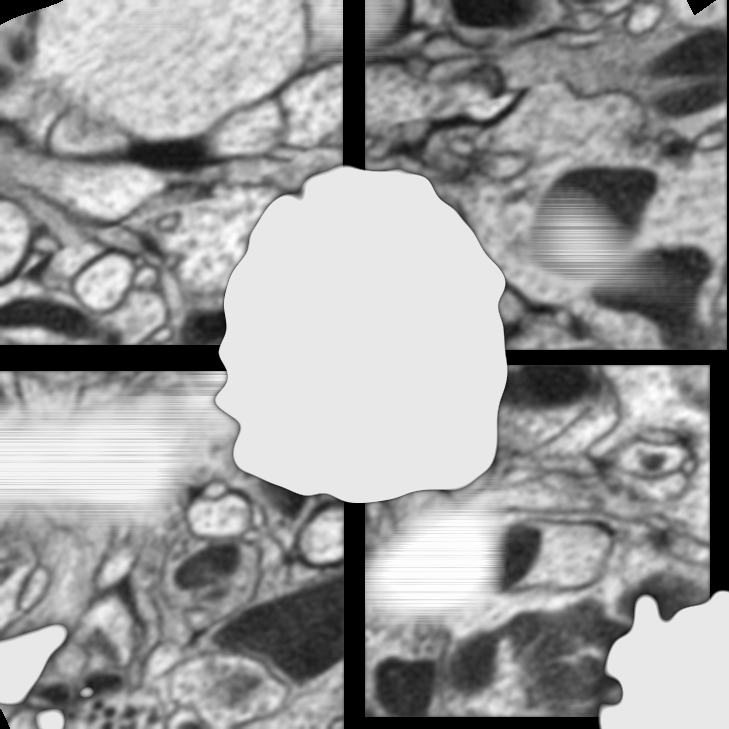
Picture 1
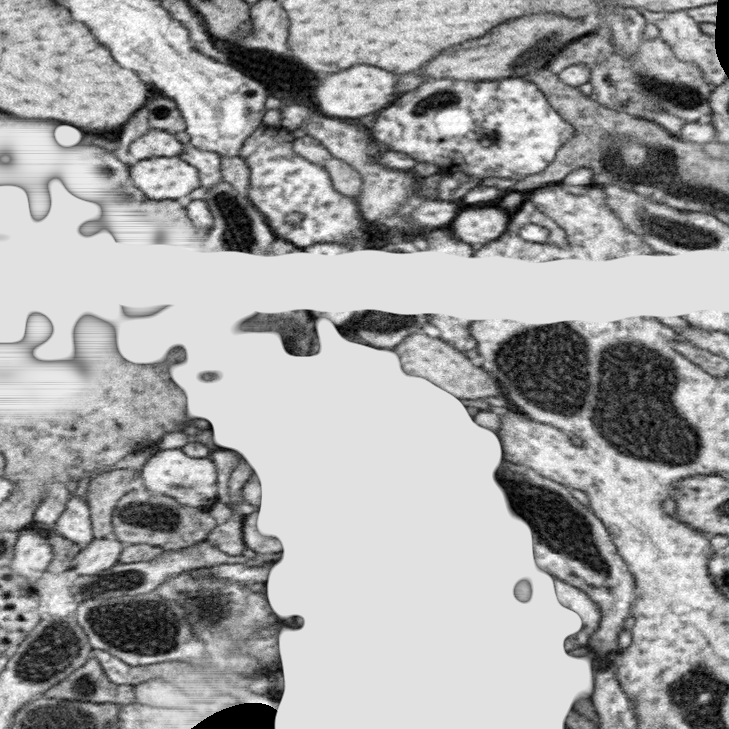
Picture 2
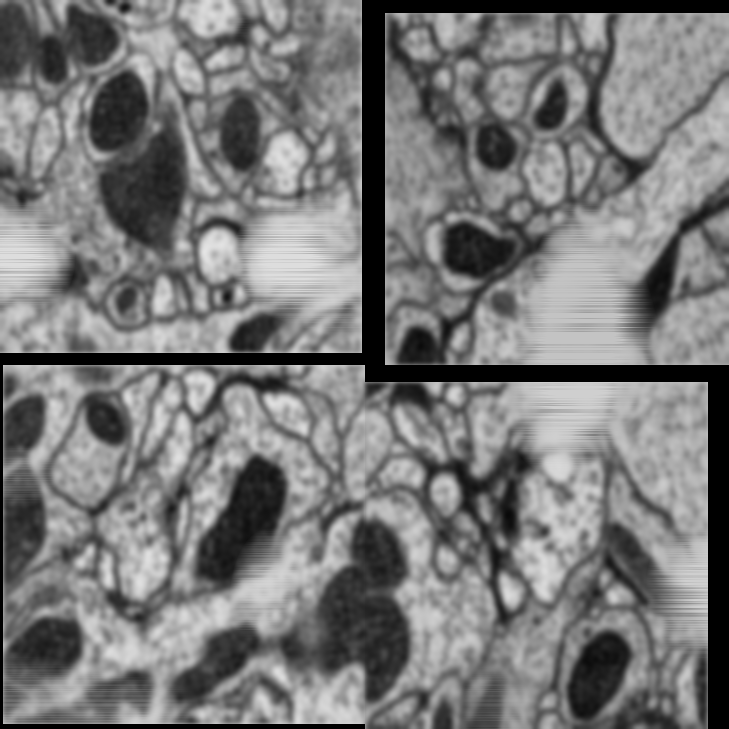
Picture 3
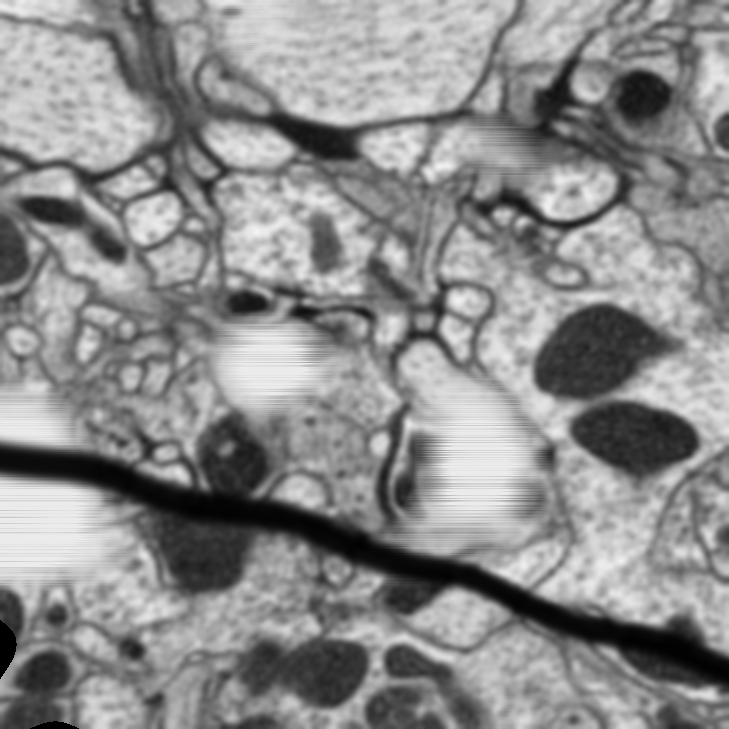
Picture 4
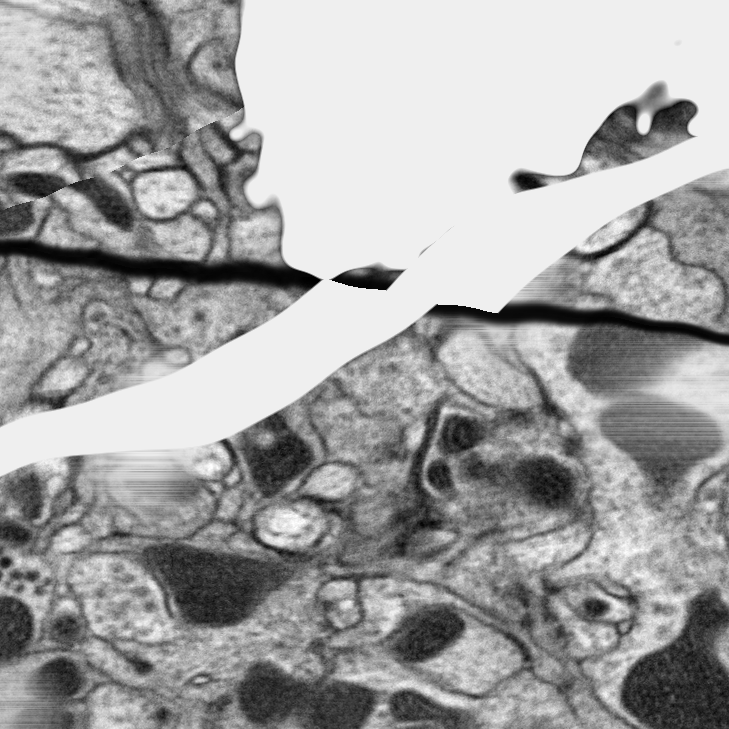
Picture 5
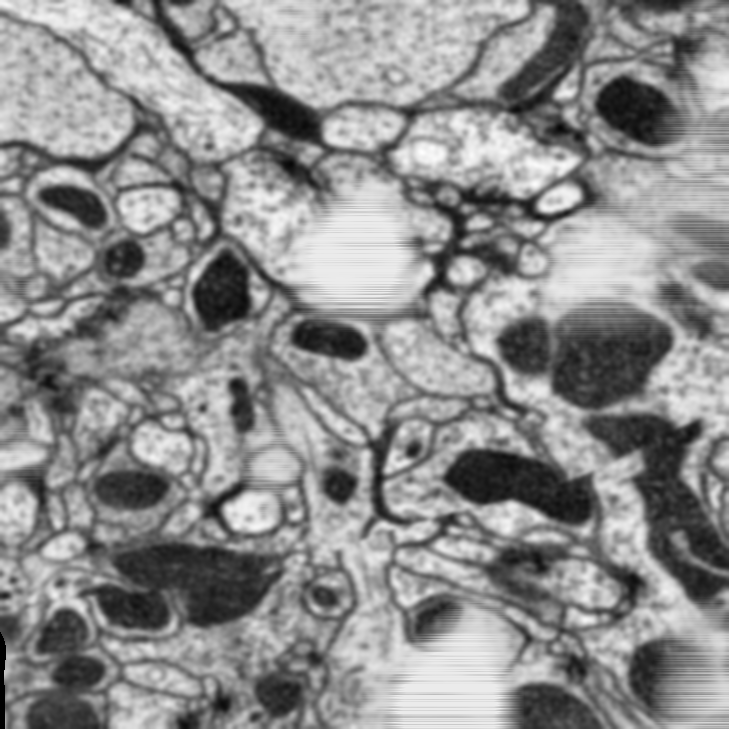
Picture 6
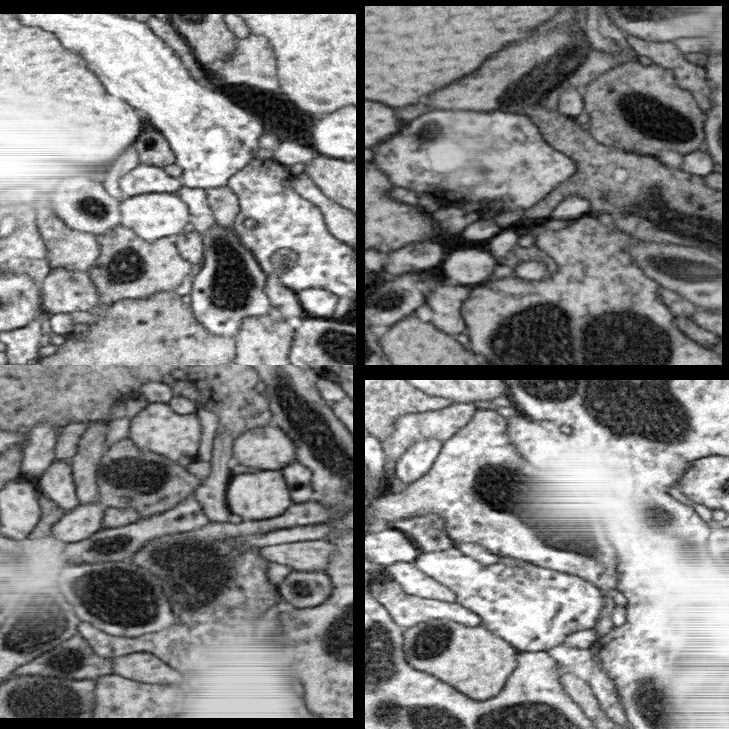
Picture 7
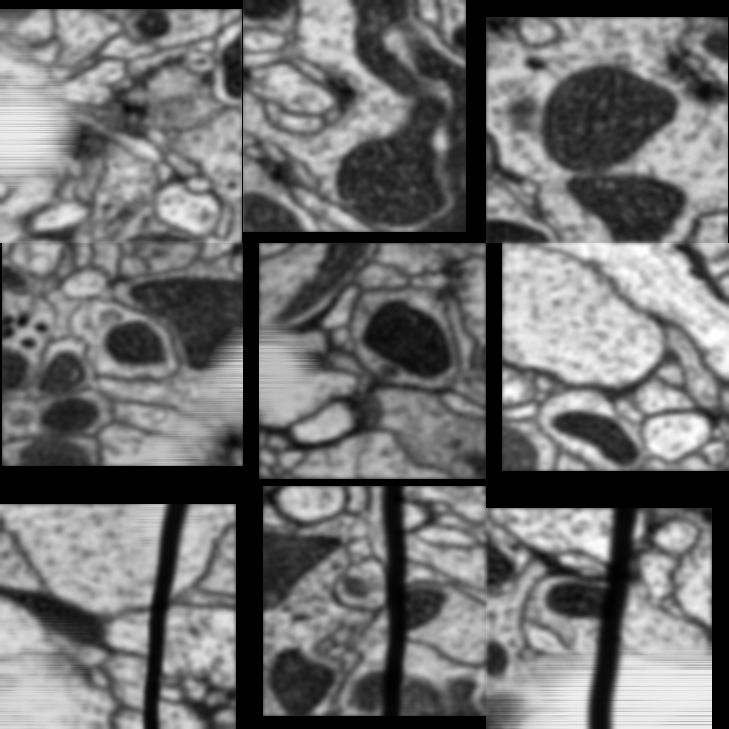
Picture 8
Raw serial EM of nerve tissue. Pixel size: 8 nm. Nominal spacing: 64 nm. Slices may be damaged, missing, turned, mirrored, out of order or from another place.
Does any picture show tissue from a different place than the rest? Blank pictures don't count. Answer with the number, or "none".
none

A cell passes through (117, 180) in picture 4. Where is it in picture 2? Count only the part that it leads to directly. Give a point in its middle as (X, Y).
(155, 143)

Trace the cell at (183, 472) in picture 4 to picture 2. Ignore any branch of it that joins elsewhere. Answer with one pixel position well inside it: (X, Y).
(170, 468)

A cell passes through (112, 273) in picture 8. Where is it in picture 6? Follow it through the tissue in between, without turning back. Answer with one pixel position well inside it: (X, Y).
(83, 516)

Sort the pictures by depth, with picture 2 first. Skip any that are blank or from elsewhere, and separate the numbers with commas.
2, 7, 3, 6, 8, 1, 5, 4

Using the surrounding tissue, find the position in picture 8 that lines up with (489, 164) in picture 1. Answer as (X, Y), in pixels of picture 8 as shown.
(528, 24)

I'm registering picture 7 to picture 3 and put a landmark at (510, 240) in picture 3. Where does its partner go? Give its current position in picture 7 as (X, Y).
(219, 253)

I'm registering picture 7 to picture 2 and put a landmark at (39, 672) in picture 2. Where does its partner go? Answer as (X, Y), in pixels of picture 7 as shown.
(26, 646)

